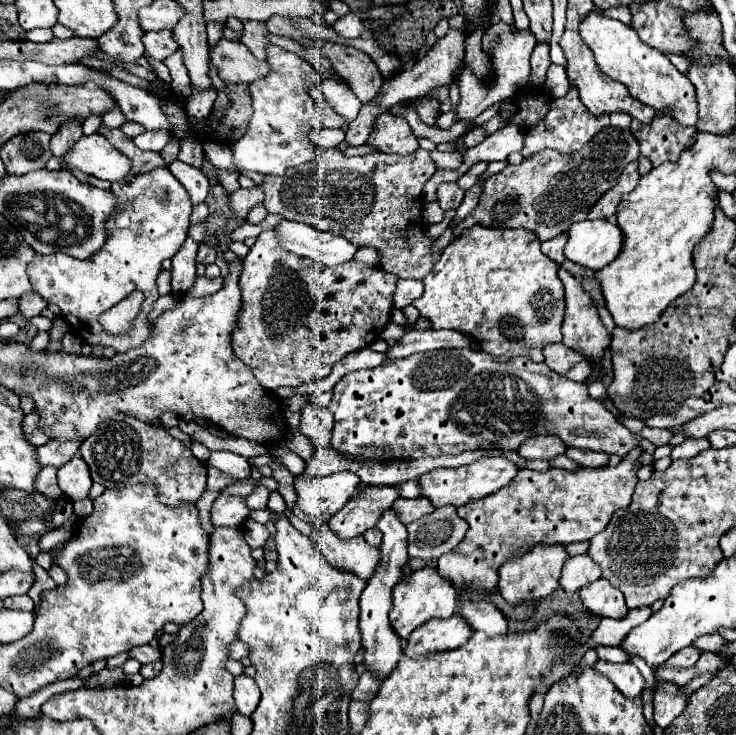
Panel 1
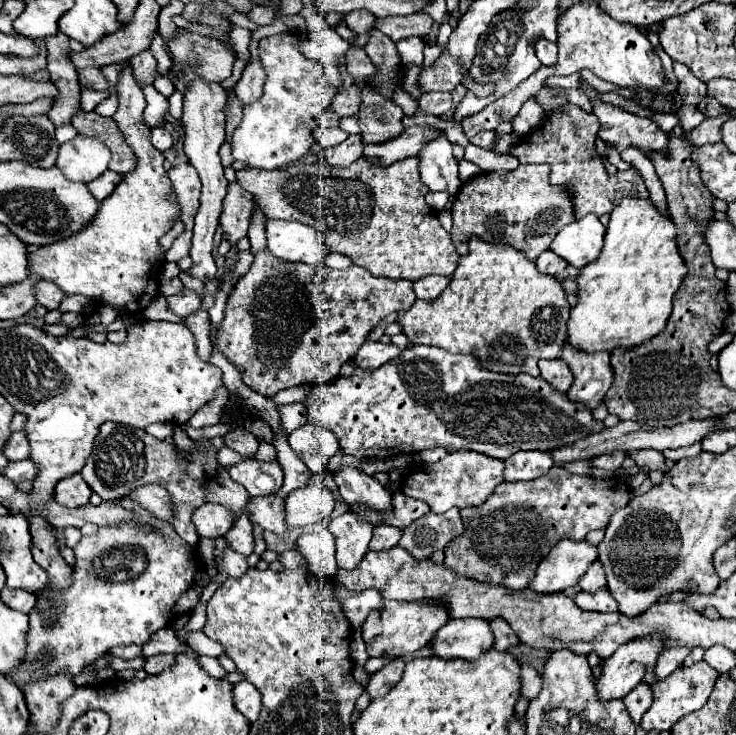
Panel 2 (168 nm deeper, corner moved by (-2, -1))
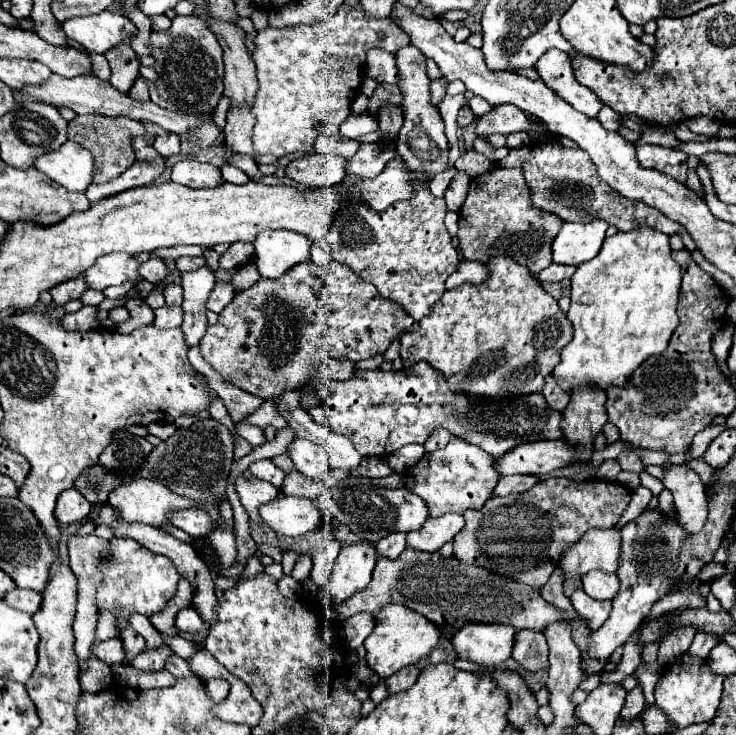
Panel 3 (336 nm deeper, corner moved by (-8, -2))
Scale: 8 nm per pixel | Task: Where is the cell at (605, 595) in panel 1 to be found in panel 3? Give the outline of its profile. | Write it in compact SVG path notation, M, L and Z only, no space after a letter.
M576 590L572 596L570 596L570 602L572 606L576 608L576 612L580 616L584 616L592 628L598 628L606 622L606 618L610 616L610 600L594 600L594 598L588 598L588 594L584 594L584 590Z

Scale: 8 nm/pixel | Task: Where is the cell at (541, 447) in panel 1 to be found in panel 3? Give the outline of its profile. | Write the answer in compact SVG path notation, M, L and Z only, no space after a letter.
M530 474L504 476L504 478L500 478L494 494L498 494L498 496L508 496L508 494L516 494L516 492L526 492L526 490L530 490L536 482L538 482L538 476L530 476Z

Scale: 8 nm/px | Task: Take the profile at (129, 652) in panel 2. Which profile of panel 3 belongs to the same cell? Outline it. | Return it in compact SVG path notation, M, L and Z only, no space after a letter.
M120 638L94 644L94 654L106 664L114 664L114 662L124 662L126 660L126 650L124 650Z

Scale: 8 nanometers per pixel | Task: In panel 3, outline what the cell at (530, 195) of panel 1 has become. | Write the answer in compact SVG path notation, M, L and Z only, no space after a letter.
M492 168L470 182L470 192L460 208L458 240L464 260L508 256L538 274L552 262L552 242L564 220L532 204L532 190L520 168Z

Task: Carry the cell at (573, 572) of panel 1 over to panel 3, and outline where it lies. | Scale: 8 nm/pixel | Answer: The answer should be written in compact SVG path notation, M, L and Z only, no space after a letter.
M588 572L582 578L584 592L596 600L612 600L618 592L618 578L616 574L608 572Z

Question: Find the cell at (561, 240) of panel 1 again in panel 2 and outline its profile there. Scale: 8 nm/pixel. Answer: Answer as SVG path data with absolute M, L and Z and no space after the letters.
M544 251L544 253L536 259L536 267L540 269L540 273L556 275L556 273L560 273L560 271L566 269L566 261L562 261L562 257L554 255L552 251Z

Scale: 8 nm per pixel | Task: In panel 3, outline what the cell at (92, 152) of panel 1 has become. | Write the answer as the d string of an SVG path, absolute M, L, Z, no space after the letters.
M72 140L38 158L36 168L72 192L84 192L92 184L96 170L92 152Z

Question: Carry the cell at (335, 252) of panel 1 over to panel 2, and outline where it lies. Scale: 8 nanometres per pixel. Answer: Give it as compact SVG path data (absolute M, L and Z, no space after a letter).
M274 219L266 221L266 249L282 261L308 265L320 265L322 257L328 253L328 247L310 225Z

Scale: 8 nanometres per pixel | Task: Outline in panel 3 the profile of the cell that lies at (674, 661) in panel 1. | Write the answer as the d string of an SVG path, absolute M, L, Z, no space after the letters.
M696 634L690 648L688 648L688 656L698 658L698 660L706 660L706 656L710 654L710 650L718 644L718 638L712 638L710 634Z

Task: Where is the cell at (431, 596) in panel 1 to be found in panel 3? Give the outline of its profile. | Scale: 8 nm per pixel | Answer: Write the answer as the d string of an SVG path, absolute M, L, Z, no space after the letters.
M400 604L382 606L376 618L374 632L364 640L364 646L368 652L366 662L380 678L386 678L388 674L394 674L396 670L408 664L420 664L420 660L426 660L432 654L432 650L438 646L440 636L442 636L440 628L436 628L420 612L408 610L406 606L400 606Z

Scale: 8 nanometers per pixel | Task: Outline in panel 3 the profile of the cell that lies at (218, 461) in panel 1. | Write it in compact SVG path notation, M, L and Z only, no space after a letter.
M258 460L258 462L250 464L248 472L258 480L266 480L266 482L274 484L276 488L282 488L282 482L286 478L286 472L282 468L278 468L272 460Z

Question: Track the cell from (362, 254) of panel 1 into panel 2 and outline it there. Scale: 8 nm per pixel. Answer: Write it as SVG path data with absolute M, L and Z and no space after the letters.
M326 253L326 257L322 259L322 263L326 265L326 267L330 267L330 269L348 269L350 265L352 265L352 261L348 259L348 257L344 257L344 255L338 255L338 253Z

